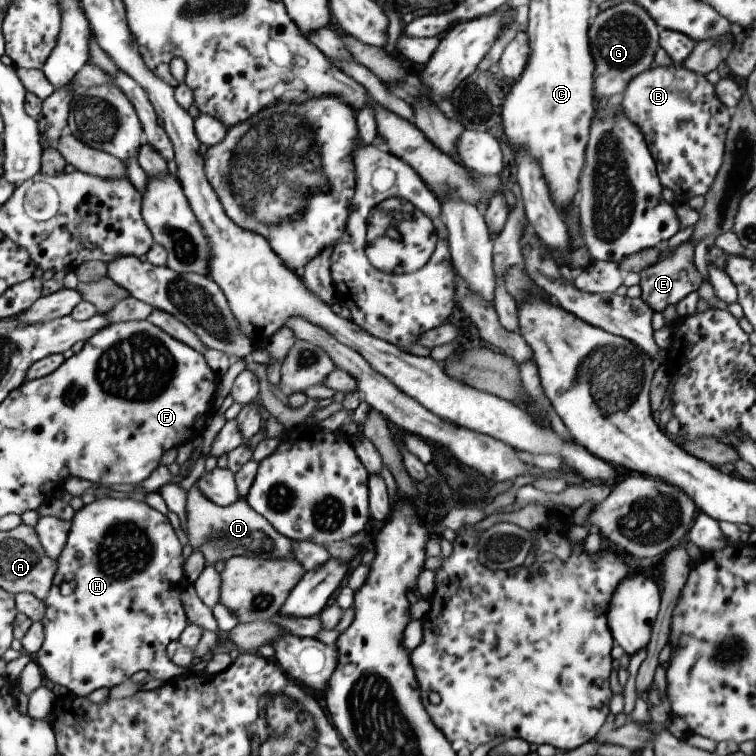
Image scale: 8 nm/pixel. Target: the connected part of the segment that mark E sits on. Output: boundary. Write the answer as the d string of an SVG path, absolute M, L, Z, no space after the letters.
M685 241L677 247L669 250L664 245L660 245L659 258L657 262L643 270L639 270L639 286L641 300L651 308L653 312L665 313L674 304L677 304L684 296L690 292L697 291L703 278L699 270L695 268L693 262L693 247L691 241Z

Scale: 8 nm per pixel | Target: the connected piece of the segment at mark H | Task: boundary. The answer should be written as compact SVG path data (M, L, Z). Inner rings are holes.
M104 497L93 500L89 504L83 505L80 509L74 512L72 519L70 520L71 526L69 526L69 532L67 534L67 538L65 541L65 546L63 546L63 550L61 550L61 554L59 554L59 558L56 560L57 568L55 568L55 574L53 574L53 580L51 580L51 589L47 592L47 596L45 600L42 602L45 605L44 615L41 621L41 626L43 627L43 640L41 644L41 648L36 652L35 656L33 656L33 661L37 663L39 670L43 676L43 679L46 683L50 684L60 684L61 686L65 686L68 691L71 691L75 696L78 697L86 697L90 692L93 692L96 688L111 688L130 676L137 672L138 670L145 670L148 672L151 679L155 680L163 680L163 682L168 681L170 678L177 677L178 675L183 674L187 669L182 666L177 666L171 662L171 658L167 656L167 652L165 652L165 646L171 642L171 640L178 640L178 636L181 634L181 631L187 626L186 616L183 610L183 605L181 604L179 595L181 594L181 590L183 590L183 586L181 585L185 582L184 573L183 573L183 556L181 556L181 544L179 544L179 538L175 536L175 530L171 527L169 520L166 516L163 516L161 512L157 512L153 507L147 506L145 501L139 502L139 500L133 500L133 498L112 498L112 497ZM63 580L68 581L71 583L73 590L69 592L69 594L61 594L61 590L59 590L59 586Z

